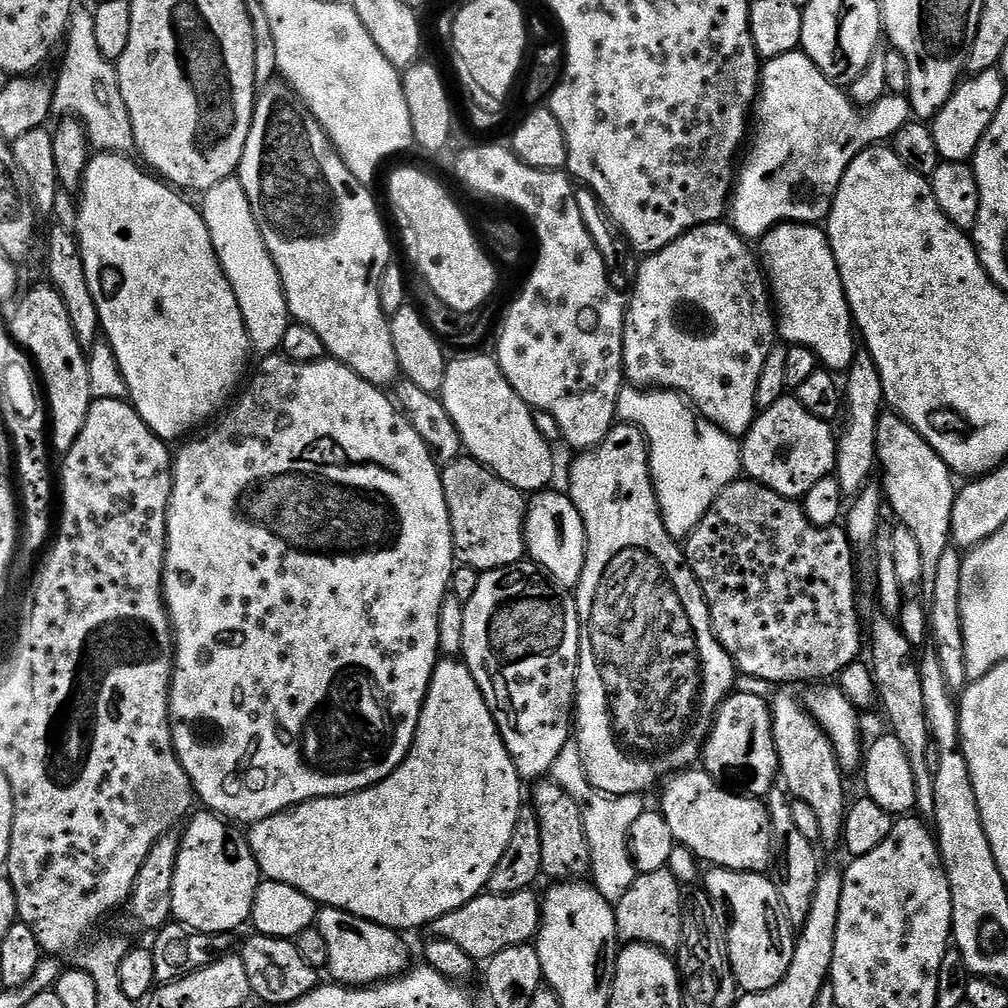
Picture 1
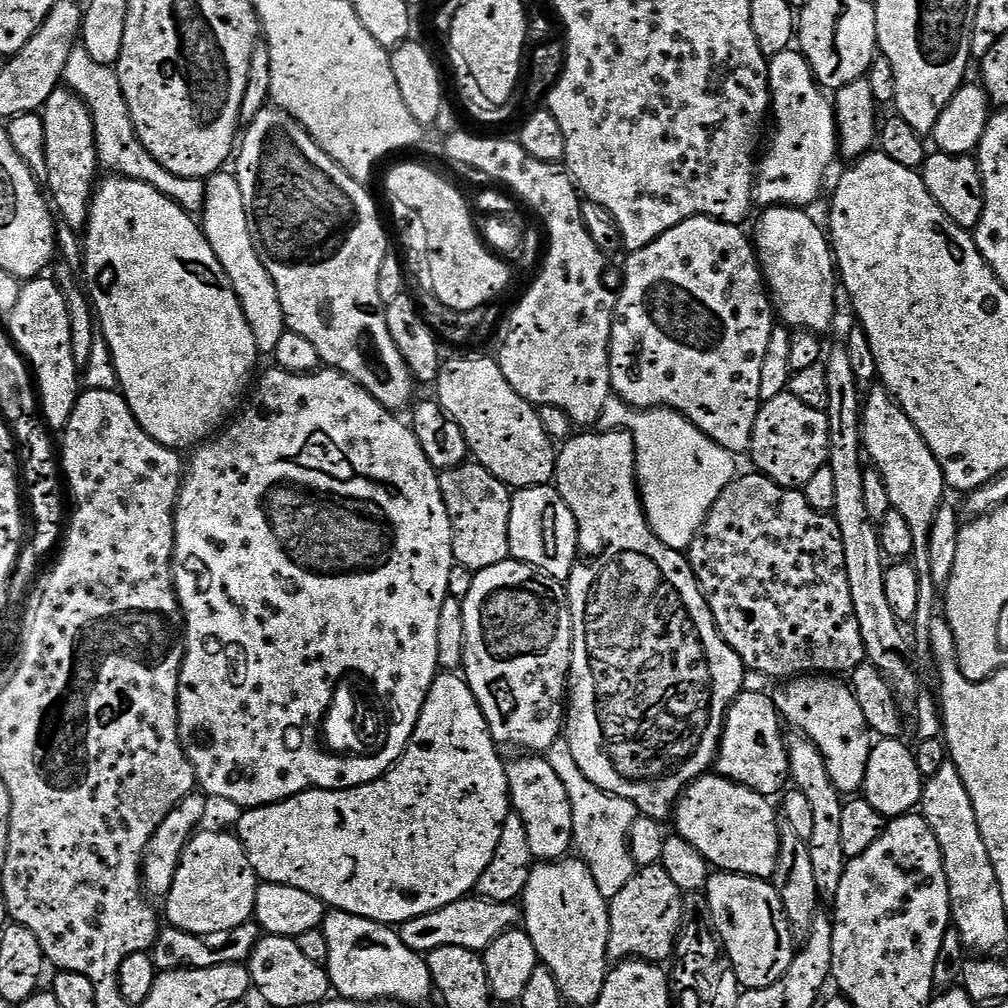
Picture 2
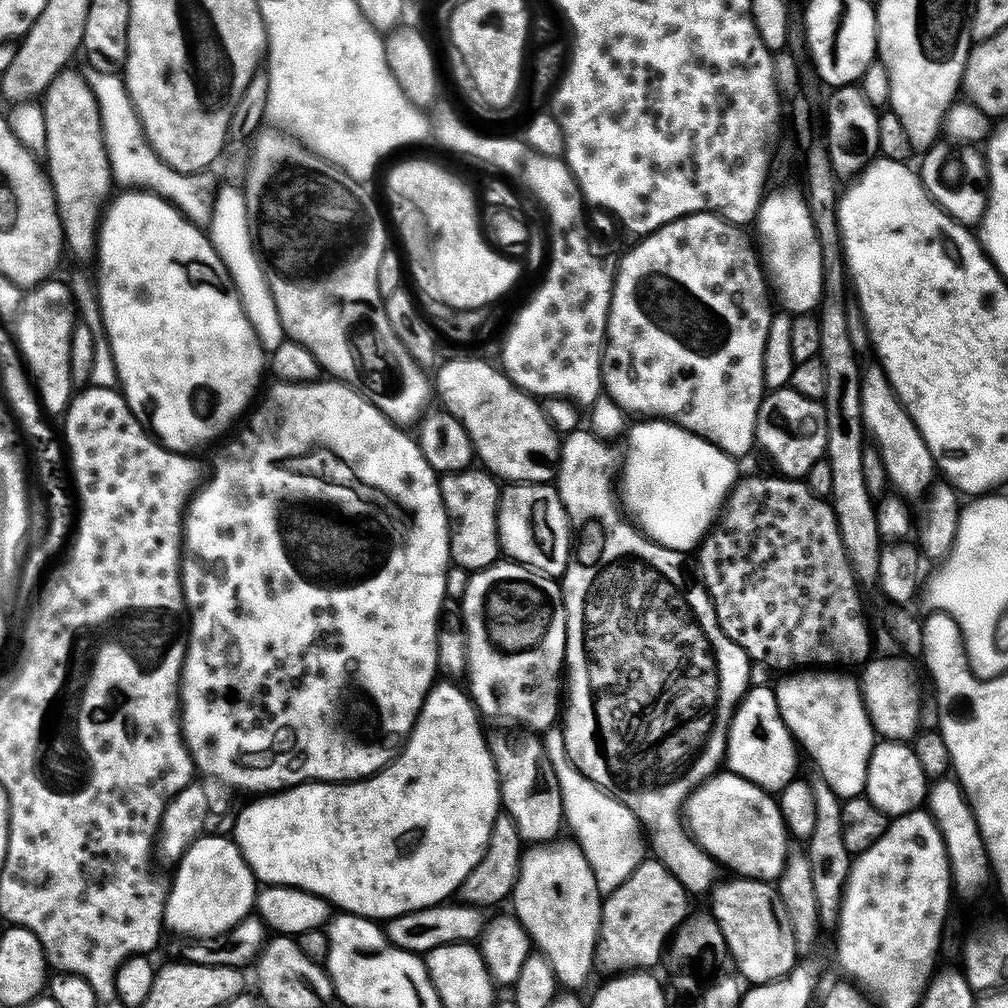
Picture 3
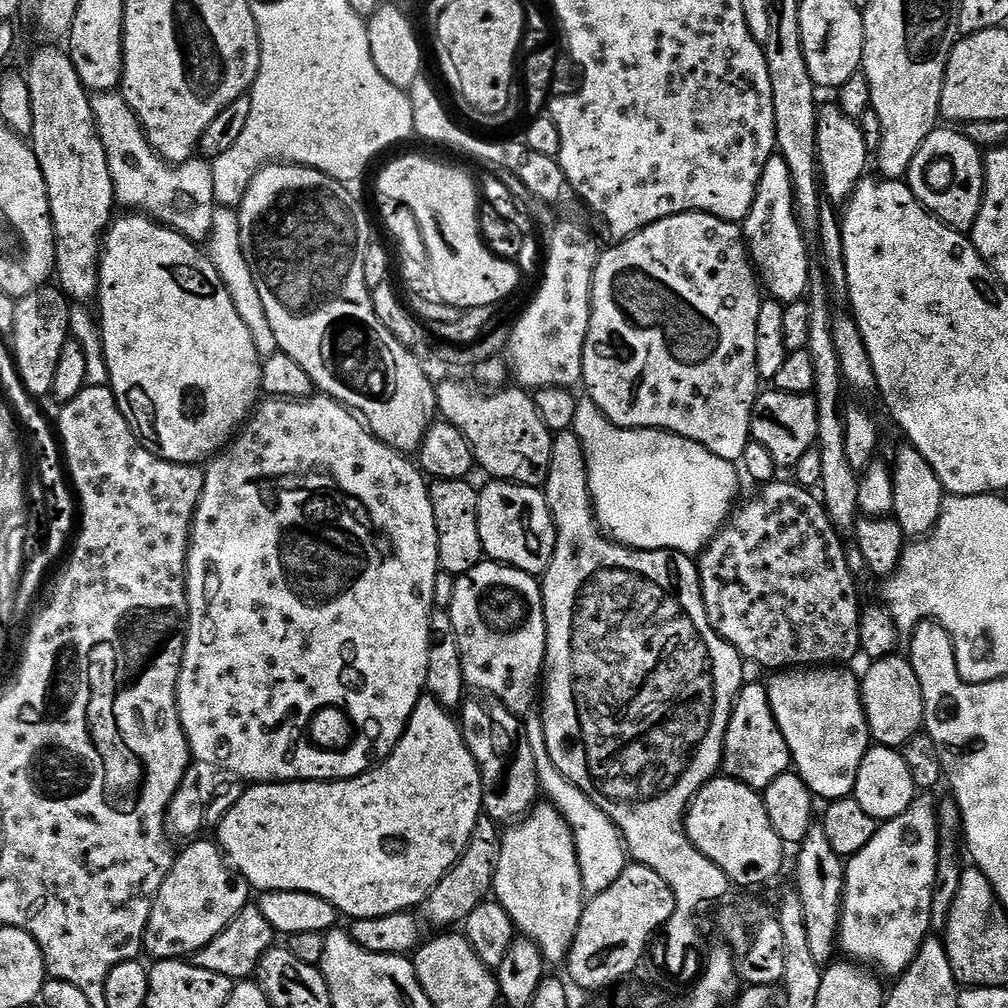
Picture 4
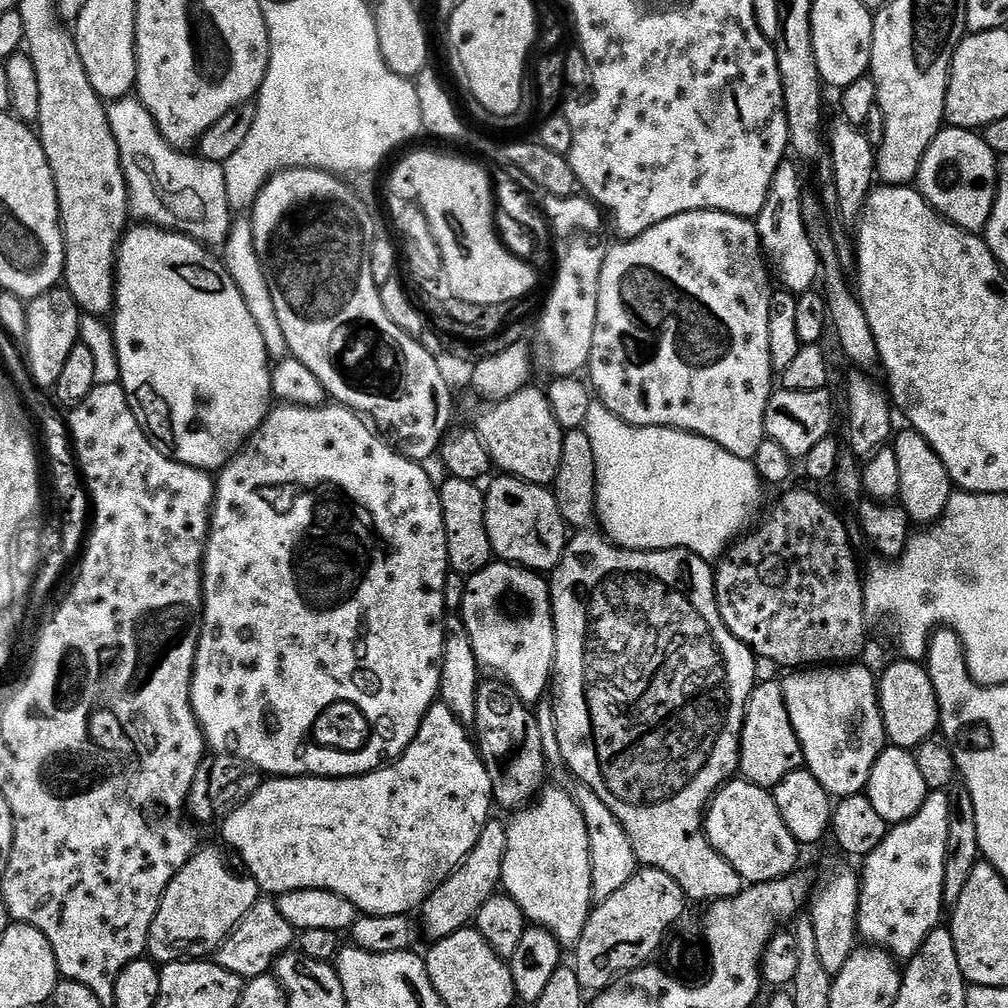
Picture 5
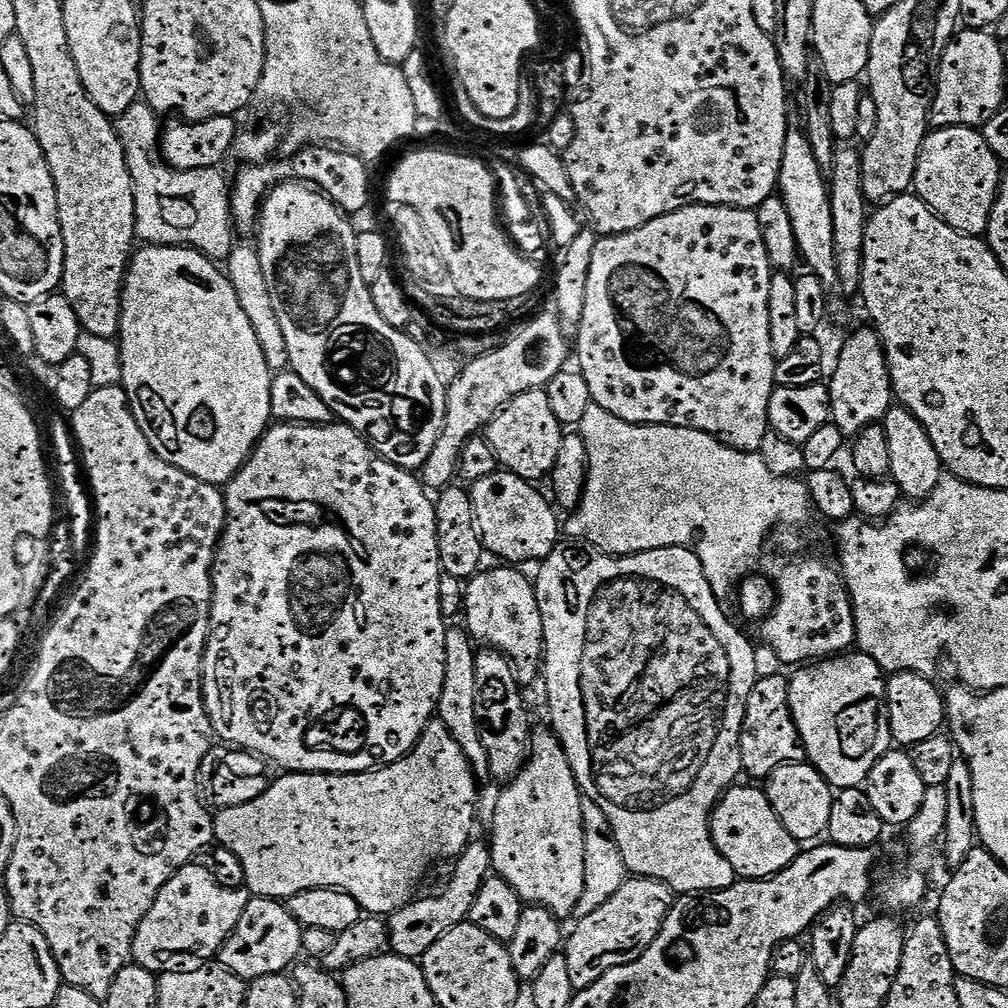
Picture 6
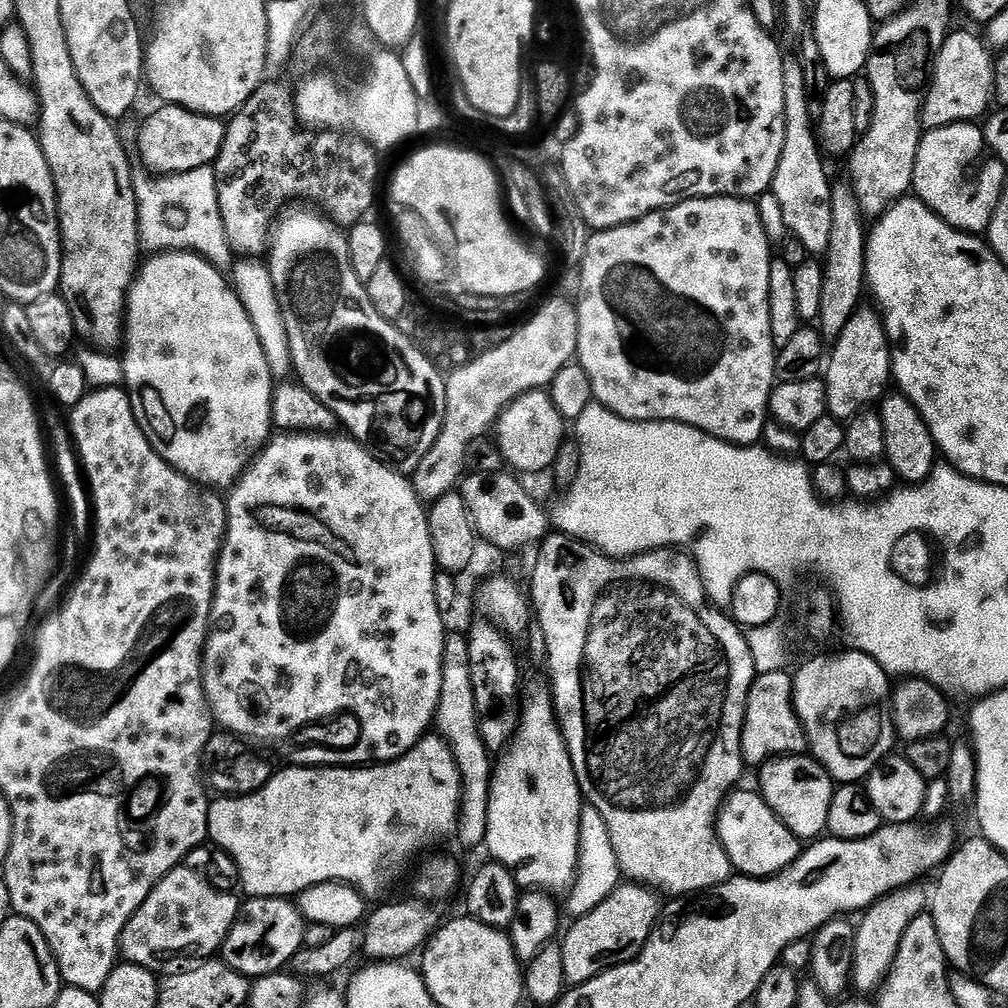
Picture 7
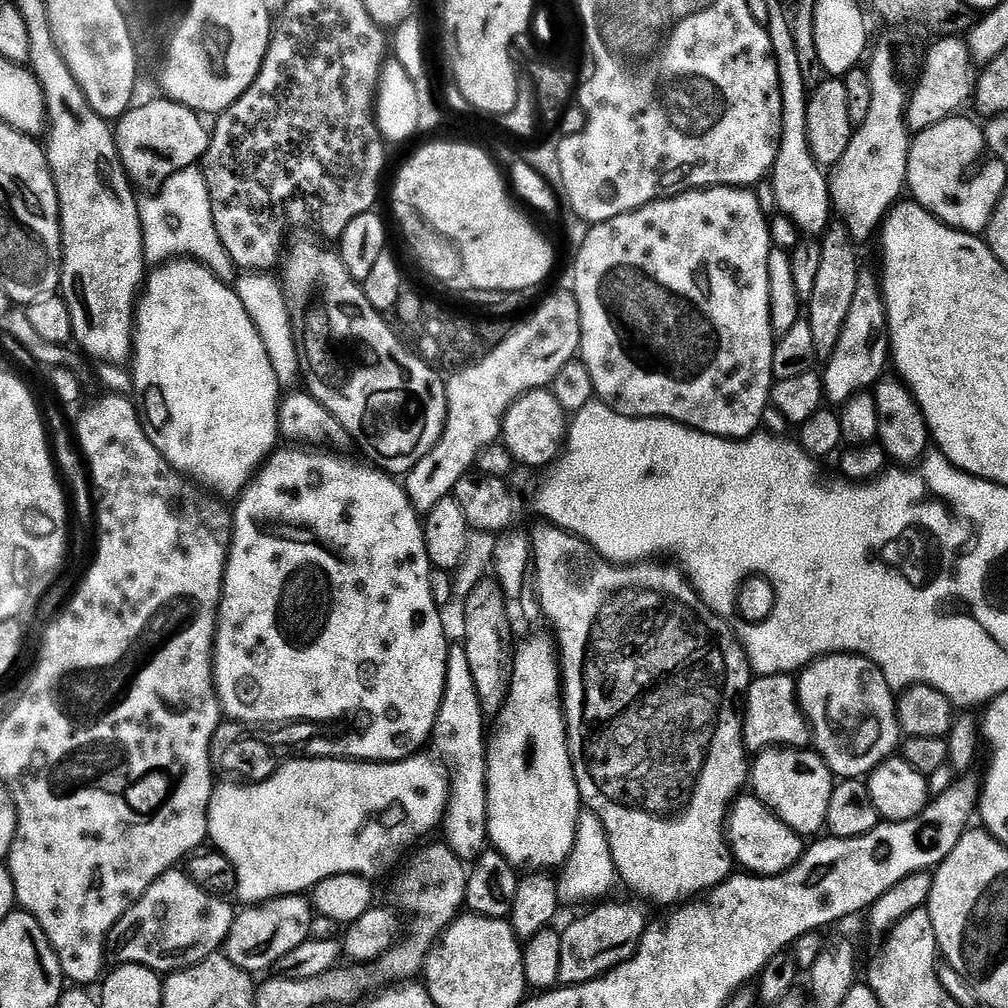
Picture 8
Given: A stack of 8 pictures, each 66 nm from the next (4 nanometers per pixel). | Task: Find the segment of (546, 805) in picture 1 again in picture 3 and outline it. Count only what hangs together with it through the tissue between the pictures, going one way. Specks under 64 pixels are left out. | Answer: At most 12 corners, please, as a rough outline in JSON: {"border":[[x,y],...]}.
{"border":[[488,741],[503,809],[521,841],[563,829],[561,784],[543,741]]}

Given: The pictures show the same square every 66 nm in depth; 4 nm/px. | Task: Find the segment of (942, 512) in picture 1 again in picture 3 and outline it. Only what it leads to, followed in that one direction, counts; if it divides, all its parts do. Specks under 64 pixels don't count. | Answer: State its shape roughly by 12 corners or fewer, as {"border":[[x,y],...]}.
{"border":[[878,362],[861,414],[901,497],[932,486],[936,461]]}

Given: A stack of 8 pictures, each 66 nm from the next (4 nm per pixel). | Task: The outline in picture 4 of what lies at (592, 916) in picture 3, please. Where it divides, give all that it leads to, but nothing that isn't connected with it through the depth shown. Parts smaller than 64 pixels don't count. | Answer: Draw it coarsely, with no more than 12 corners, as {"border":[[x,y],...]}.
{"border":[[533,807],[503,833],[494,896],[563,961],[586,889],[572,827]]}

